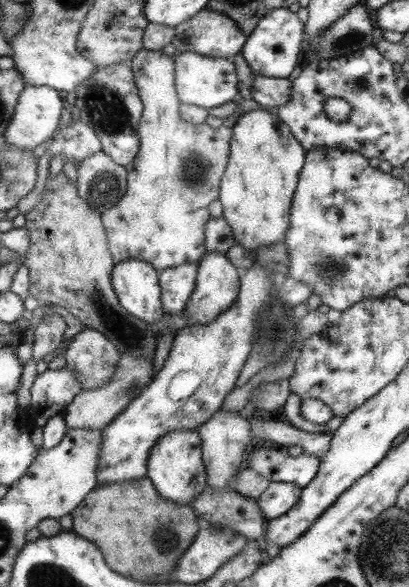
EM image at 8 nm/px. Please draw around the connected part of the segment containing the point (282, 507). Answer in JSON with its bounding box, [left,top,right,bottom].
[256,481,301,520]

